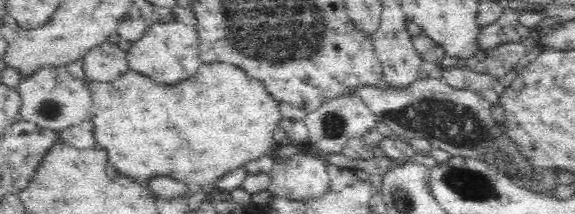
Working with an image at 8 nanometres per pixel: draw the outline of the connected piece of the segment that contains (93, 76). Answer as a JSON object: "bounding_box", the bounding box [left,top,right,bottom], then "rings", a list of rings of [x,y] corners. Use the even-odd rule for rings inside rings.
{"bounding_box":[82,41,129,82],"rings":[[[107,41],[89,49],[82,61],[86,82],[110,82],[129,71],[125,53]]]}

